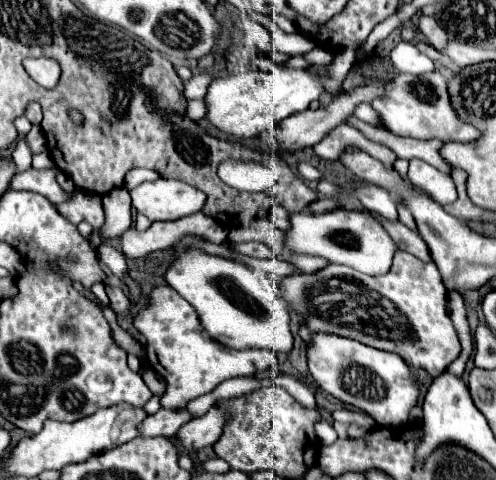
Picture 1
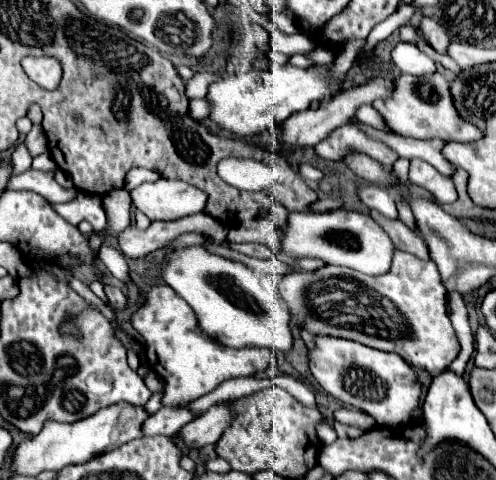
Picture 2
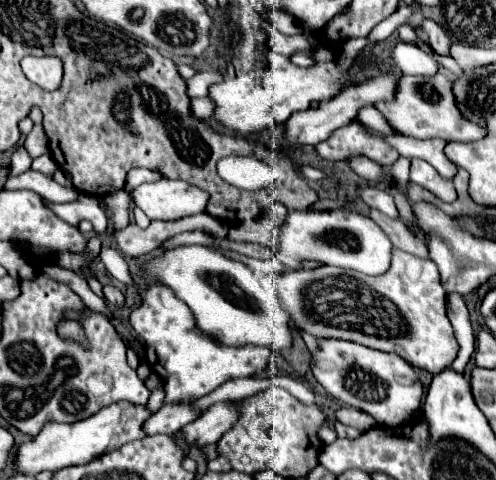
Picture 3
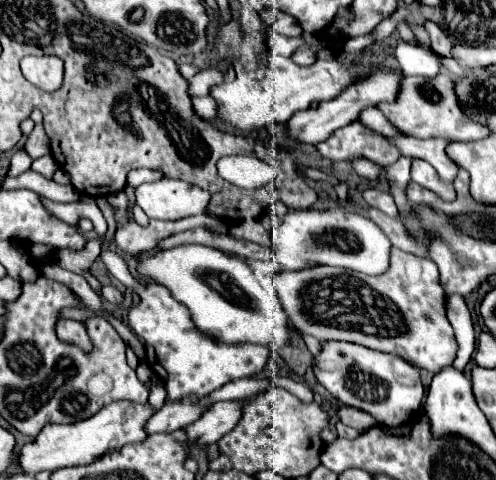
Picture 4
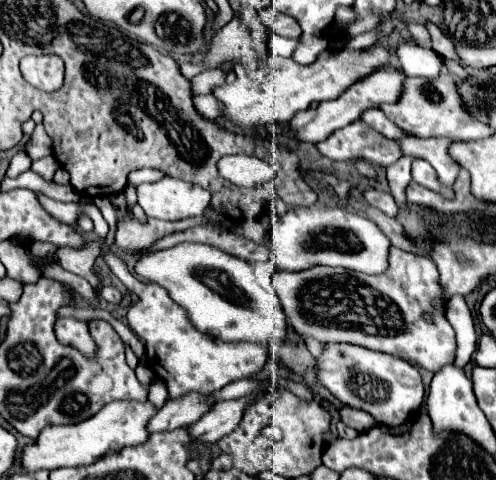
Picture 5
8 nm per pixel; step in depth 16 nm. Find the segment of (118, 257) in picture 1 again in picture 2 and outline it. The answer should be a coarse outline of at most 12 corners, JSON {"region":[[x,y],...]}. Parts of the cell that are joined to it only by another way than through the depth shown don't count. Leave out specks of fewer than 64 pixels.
{"region":[[102,244],[98,258],[112,276],[130,282],[120,250]]}

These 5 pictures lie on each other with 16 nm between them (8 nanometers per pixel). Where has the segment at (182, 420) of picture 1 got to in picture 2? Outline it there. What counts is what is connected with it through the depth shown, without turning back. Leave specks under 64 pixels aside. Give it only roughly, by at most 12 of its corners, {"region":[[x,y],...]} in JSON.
{"region":[[188,404],[162,406],[142,424],[146,436],[172,436],[196,414]]}

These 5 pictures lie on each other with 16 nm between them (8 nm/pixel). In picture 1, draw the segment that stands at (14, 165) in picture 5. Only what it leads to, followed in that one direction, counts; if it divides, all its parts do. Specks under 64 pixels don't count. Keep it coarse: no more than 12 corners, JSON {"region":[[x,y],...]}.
{"region":[[18,140],[12,162],[16,172],[24,172],[32,164],[26,140]]}

